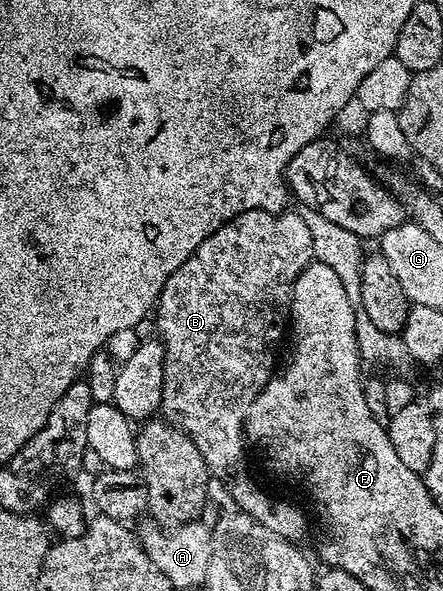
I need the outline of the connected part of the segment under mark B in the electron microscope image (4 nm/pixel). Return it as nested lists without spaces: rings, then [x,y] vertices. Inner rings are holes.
[[[253,208],[242,212],[227,224],[222,224],[200,246],[190,257],[168,278],[168,282],[158,295],[156,305],[156,316],[158,312],[157,339],[161,340],[164,346],[164,384],[162,386],[161,415],[169,420],[171,424],[178,427],[181,432],[188,434],[200,450],[200,458],[204,458],[207,468],[215,477],[230,476],[242,464],[242,459],[248,453],[248,445],[244,435],[246,426],[246,415],[252,406],[252,402],[264,390],[264,386],[274,375],[276,363],[274,359],[278,356],[278,343],[282,340],[282,331],[285,333],[288,328],[288,317],[290,315],[290,294],[294,291],[296,278],[314,260],[314,247],[312,246],[312,234],[308,234],[308,226],[304,218],[297,211],[295,212],[274,212],[264,208]]]

